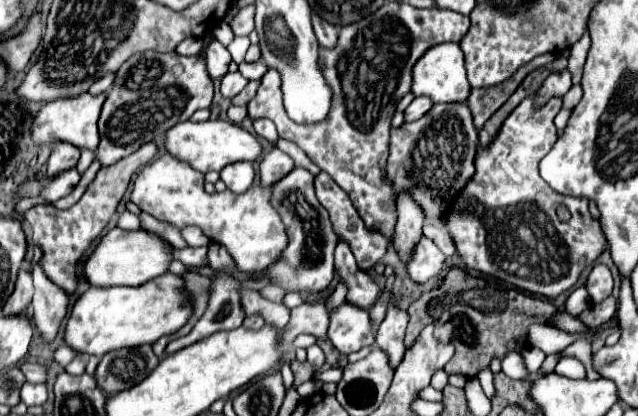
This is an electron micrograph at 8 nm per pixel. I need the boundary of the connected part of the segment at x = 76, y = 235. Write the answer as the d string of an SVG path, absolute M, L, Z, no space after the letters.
M149 142L149 144L143 144L135 154L119 160L117 164L101 168L97 172L95 180L87 186L81 200L75 206L71 206L69 210L57 210L51 204L41 204L41 206L33 206L25 212L25 220L29 222L29 226L33 230L33 244L39 246L43 252L41 262L39 262L43 272L47 274L47 278L51 282L61 286L67 294L73 294L77 290L77 284L79 284L77 264L79 264L81 256L95 242L95 238L103 232L103 228L109 224L111 216L117 212L117 206L119 206L133 174L137 172L137 168L143 168L145 164L149 164L157 152L159 152L159 146L155 142Z

